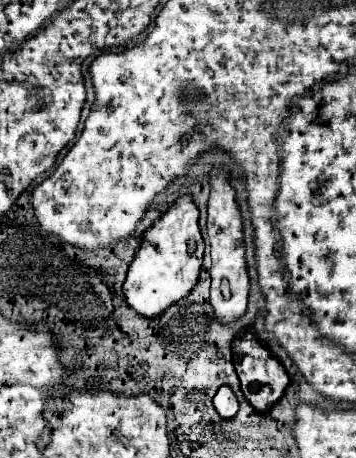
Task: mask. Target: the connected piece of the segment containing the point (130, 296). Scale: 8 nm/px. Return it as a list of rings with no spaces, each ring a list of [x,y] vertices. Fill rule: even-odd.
[[[189,194],[179,196],[161,220],[149,226],[141,236],[141,246],[133,256],[133,262],[123,284],[127,304],[141,316],[155,318],[173,302],[185,298],[199,280],[203,262],[203,238],[199,232],[199,210]]]

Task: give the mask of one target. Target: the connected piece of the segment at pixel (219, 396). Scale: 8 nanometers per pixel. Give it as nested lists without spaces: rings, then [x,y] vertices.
[[[221,386],[213,398],[213,404],[215,404],[215,410],[223,416],[223,418],[233,418],[239,410],[239,402],[233,394],[233,390],[229,386]]]

